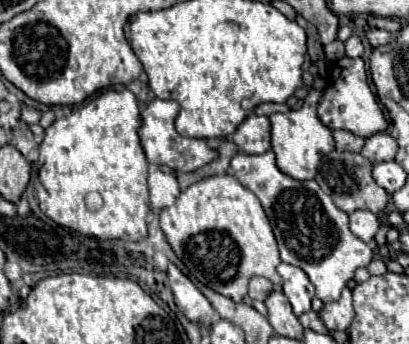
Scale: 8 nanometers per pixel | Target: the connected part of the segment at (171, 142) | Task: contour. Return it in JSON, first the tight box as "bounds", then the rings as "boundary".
{"bounds":[138,98,216,172],"boundary":[[[154,98],[144,110],[142,110],[142,126],[138,130],[144,154],[148,158],[150,164],[166,164],[174,170],[182,170],[182,172],[192,172],[198,170],[200,166],[208,164],[210,160],[216,158],[216,150],[212,150],[206,140],[198,140],[198,138],[184,138],[174,130],[174,118],[178,116],[180,106],[174,100],[160,100]]]}

